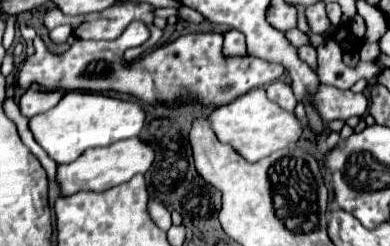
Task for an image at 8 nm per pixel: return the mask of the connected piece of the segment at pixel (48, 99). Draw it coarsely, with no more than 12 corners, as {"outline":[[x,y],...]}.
{"outline":[[29,89],[19,109],[25,117],[33,117],[53,109],[59,103],[59,89]]}

